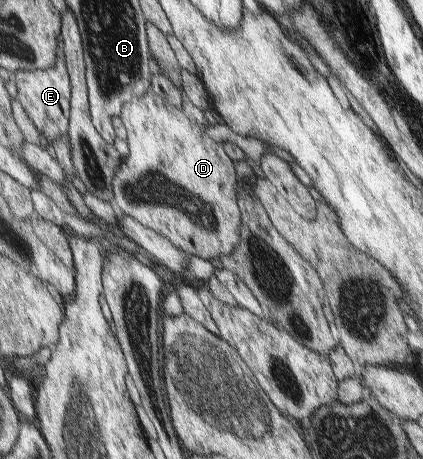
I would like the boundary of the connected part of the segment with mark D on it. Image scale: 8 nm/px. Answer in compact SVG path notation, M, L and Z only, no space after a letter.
M151 91L138 100L126 103L121 117L129 132L131 155L124 159L114 179L112 203L122 213L150 225L175 247L191 256L210 261L228 256L240 243L240 213L236 207L237 191L234 191L239 180L236 179L234 163L224 153L222 145L208 137L196 122L190 121L182 109Z

